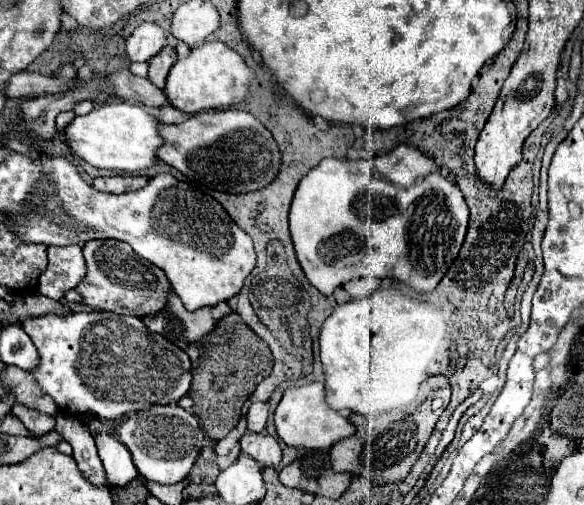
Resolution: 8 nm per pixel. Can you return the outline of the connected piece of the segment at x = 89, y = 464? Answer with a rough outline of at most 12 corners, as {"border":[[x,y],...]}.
{"border":[[60,412],[56,432],[72,446],[82,476],[108,486],[94,438],[76,416]]}

